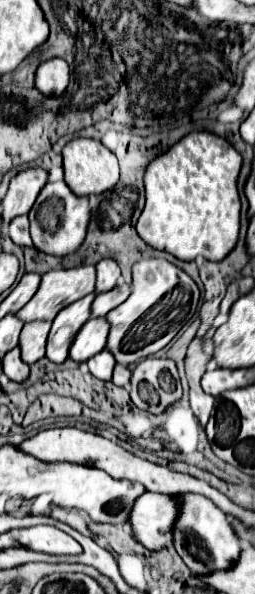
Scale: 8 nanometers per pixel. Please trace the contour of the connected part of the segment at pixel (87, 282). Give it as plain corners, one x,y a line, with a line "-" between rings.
94,266
50,270
42,276
40,288
34,294
34,298
16,316
22,322
34,322
34,320
52,322
62,308
94,292
94,284
96,284

